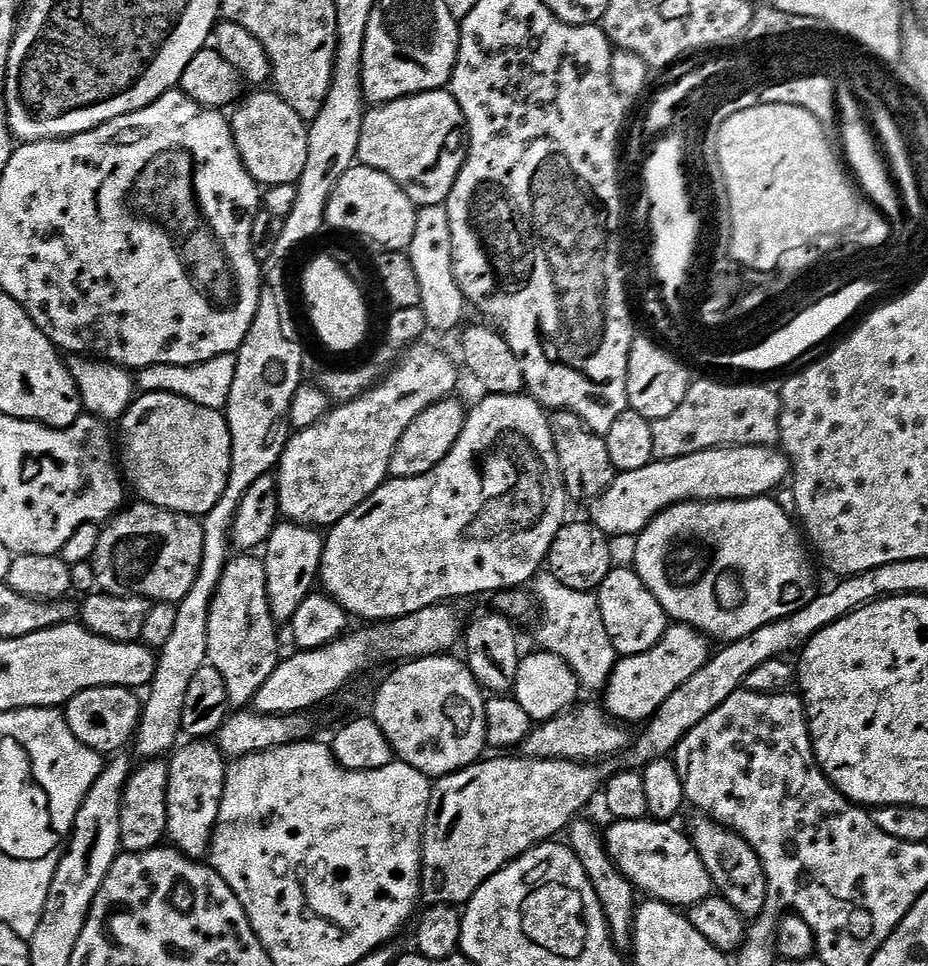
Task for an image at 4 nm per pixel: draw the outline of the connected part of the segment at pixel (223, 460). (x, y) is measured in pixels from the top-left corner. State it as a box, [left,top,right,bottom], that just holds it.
[118,392,234,518]

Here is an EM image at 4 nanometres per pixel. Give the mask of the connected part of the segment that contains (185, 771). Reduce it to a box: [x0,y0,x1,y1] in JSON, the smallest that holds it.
[166,742,226,862]

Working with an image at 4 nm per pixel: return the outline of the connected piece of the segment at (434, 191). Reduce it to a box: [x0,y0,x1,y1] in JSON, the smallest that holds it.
[356,91,466,209]

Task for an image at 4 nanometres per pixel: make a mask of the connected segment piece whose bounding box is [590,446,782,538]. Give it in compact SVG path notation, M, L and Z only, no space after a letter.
M721 446L718 448L707 448L701 452L691 452L682 458L674 458L673 460L653 460L651 464L642 466L642 470L630 470L629 472L621 472L613 475L612 485L610 485L601 496L591 501L590 508L592 508L592 516L590 516L590 523L593 527L604 532L609 538L615 538L615 536L629 536L629 538L632 538L643 532L644 528L659 514L659 512L664 511L665 508L673 508L676 504L684 504L688 500L753 500L756 496L766 496L775 493L775 488L780 484L780 460L782 464L782 456L779 451L776 451L777 453L772 451L776 450L773 450L771 447L734 448L731 446Z

